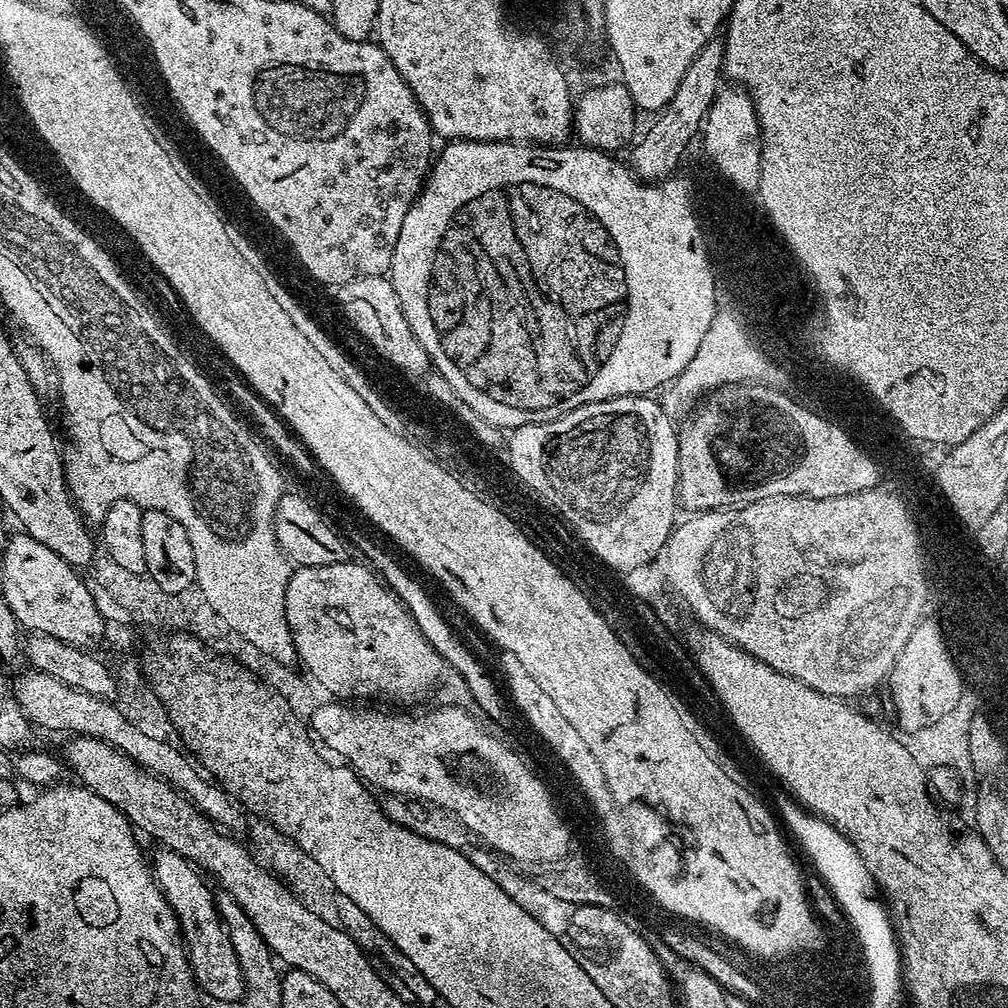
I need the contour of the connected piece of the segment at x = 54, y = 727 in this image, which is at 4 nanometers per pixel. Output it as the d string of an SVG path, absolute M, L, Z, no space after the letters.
M27 671L14 680L14 695L20 709L27 714L33 725L41 724L52 732L96 736L99 740L105 740L107 744L114 745L119 752L126 754L135 764L162 777L172 787L184 793L196 805L196 809L213 824L229 833L239 833L245 816L240 805L219 784L209 779L176 744L138 730L138 726L132 724L131 719L120 708L116 709L117 705L111 701L66 686L63 678L51 676L49 672Z

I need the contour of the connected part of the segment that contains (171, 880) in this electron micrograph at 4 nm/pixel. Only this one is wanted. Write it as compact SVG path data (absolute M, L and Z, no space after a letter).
M163 846L157 848L157 852L150 856L150 867L153 876L156 877L156 885L160 887L176 920L180 923L180 934L184 937L188 949L192 976L205 997L213 996L224 1004L235 1005L244 997L245 984L238 955L228 936L228 928L225 921L220 919L217 897L215 895L212 897L211 890L200 878L201 873L189 860L179 856L172 848Z

